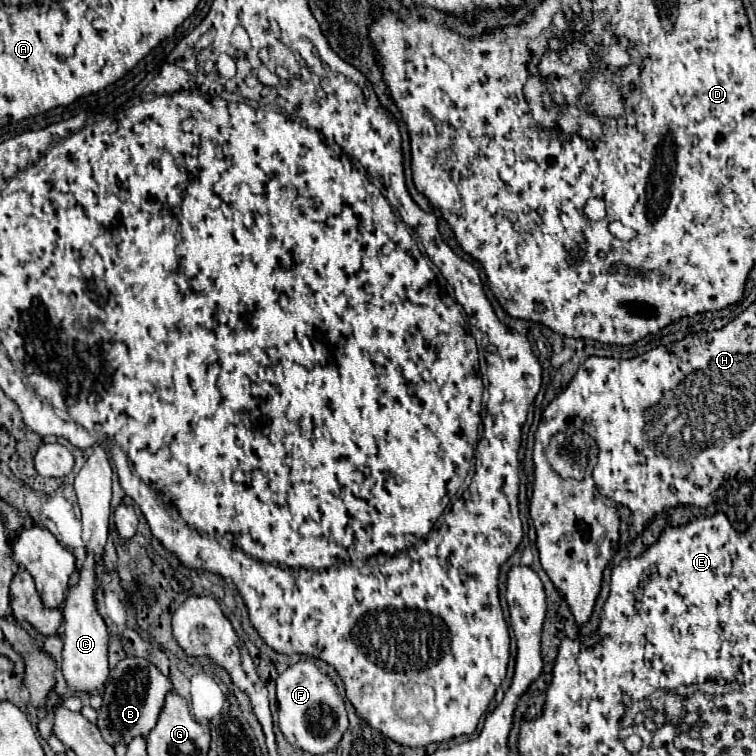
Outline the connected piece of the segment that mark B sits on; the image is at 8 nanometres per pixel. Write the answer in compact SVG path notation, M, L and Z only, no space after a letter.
M137 656L123 658L111 672L105 684L103 704L97 710L99 712L97 726L103 738L111 746L115 746L115 744L129 744L131 738L135 736L147 736L157 724L161 706L165 704L165 696L171 690L173 684L169 682L169 678L165 678L165 674L161 674L161 670L157 670L157 666L153 666L153 662Z

